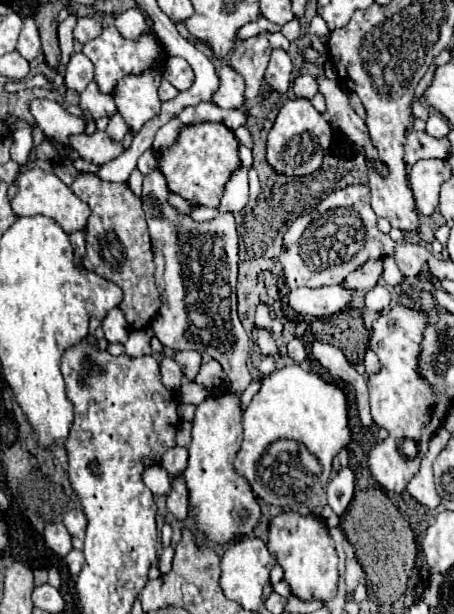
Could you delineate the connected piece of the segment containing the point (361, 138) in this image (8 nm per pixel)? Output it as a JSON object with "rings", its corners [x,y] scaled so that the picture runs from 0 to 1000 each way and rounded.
{"rings":[[[700,124],[700,137],[705,137],[705,150],[718,160],[722,195],[740,208],[749,208],[784,238],[797,241],[806,264],[824,274],[828,283],[855,287],[855,270],[833,261],[833,248],[815,228],[815,215],[811,215],[806,199],[767,169],[767,150],[740,130],[727,130],[714,124]]]}

